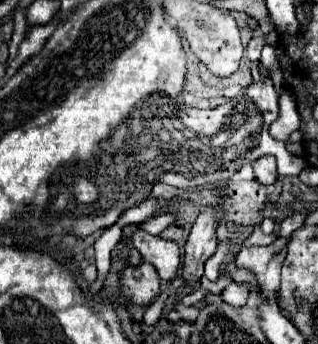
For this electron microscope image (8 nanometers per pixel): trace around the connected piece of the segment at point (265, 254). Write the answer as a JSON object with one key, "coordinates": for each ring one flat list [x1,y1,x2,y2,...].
{"coordinates":[[290,236,286,238,279,237,268,247,244,247,238,255,236,255,236,263,240,267,248,267,250,271,254,273,264,273,266,271,266,265,272,257,272,253,276,249,284,249,286,247]]}

